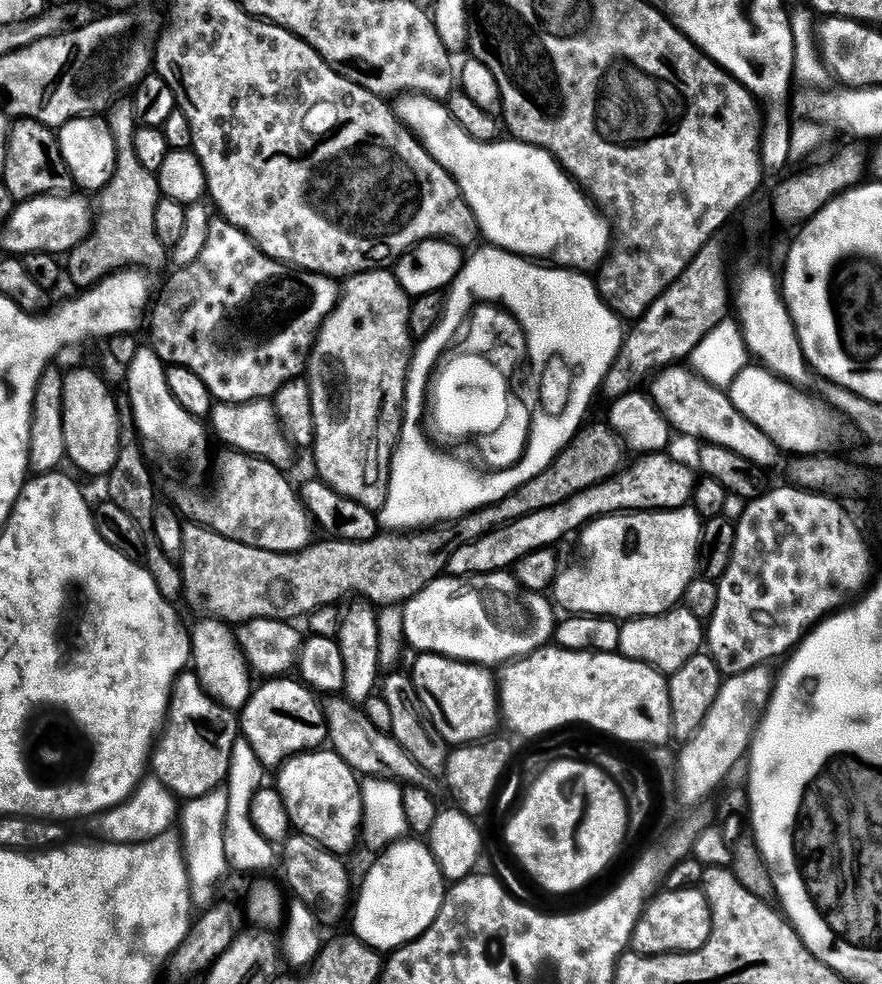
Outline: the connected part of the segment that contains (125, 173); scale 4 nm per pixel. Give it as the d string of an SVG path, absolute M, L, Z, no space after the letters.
M121 98L108 109L106 113L106 119L110 126L110 134L114 134L114 146L116 147L116 165L114 166L114 178L110 178L110 182L98 193L98 200L100 200L100 208L98 204L98 211L94 216L94 223L91 232L89 232L87 238L81 242L79 246L73 248L71 252L66 256L66 276L73 280L77 284L77 289L87 290L93 288L95 284L99 284L100 281L111 276L114 272L122 272L125 270L143 270L145 273L153 274L152 272L160 272L164 268L164 263L167 265L170 260L169 249L162 246L162 242L158 242L158 234L154 230L154 210L158 210L158 202L162 199L160 195L160 182L157 173L146 170L146 166L142 166L142 161L139 160L137 152L134 150L134 134L137 130L136 111L132 105L132 100L128 98Z

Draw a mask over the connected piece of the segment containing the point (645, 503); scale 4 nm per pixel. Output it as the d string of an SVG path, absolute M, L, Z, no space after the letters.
M644 454L641 455L639 458L636 458L636 461L629 463L627 466L620 469L619 472L616 473L615 476L611 476L609 480L603 480L601 484L598 486L590 486L590 490L582 490L582 494L574 494L574 498L570 498L566 502L562 502L558 506L550 506L550 510L538 510L538 514L530 514L526 518L518 518L513 522L513 524L503 524L500 528L502 530L502 534L508 534L508 530L514 530L515 528L518 528L520 524L524 524L524 522L538 522L540 524L540 530L538 530L538 538L542 538L542 540L538 540L536 544L534 544L534 549L532 549L532 546L530 548L526 548L526 554L534 554L538 550L542 550L543 548L552 548L553 546L556 546L556 543L559 542L559 540L564 540L567 538L568 535L573 532L573 534L579 533L581 530L588 527L589 524L592 523L594 520L600 520L603 516L618 516L621 514L627 514L629 512L673 512L675 508L686 508L691 505L692 502L692 495L694 494L694 490L696 489L696 481L698 479L697 473L694 471L692 473L692 468L688 464L683 464L680 460L675 460L672 456L660 456L661 454Z

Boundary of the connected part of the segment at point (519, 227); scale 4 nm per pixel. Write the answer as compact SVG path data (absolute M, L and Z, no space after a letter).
M404 94L397 100L400 101L395 101L394 104L396 115L432 156L437 169L441 173L444 171L456 185L459 195L476 215L479 231L488 239L485 241L489 245L525 258L552 256L553 265L585 274L591 273L591 268L599 269L603 265L610 252L613 229L595 212L597 209L593 201L585 195L580 185L545 148L537 148L535 144L525 144L515 138L501 139L490 144L478 142L470 138L462 126L458 126L447 103L437 100L435 96Z

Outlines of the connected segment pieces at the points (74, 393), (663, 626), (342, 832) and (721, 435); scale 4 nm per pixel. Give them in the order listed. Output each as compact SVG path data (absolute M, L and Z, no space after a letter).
M68 372L64 377L64 429L66 430L66 450L68 451L67 459L72 460L72 464L76 468L81 468L88 476L107 477L111 472L114 462L118 462L118 454L120 453L120 423L118 422L118 406L116 405L117 397L112 396L113 389L106 382L102 382L100 372Z
M677 606L657 616L633 616L620 624L619 655L671 674L682 670L690 658L701 655L706 644L706 624L687 606Z
M317 750L293 756L279 769L278 775L280 775L278 787L292 818L293 829L299 835L318 842L318 846L322 846L326 851L333 852L341 858L347 857L347 852L361 839L364 822L364 794L358 773L338 753L331 750Z
M671 366L660 370L655 373L652 382L652 403L662 413L663 419L669 420L682 435L697 436L700 442L717 444L734 454L742 454L742 458L750 458L750 462L759 464L765 470L771 469L771 464L778 457L775 442L766 438L766 434L762 434L754 422L747 420L737 410L725 389L716 388L688 366Z

